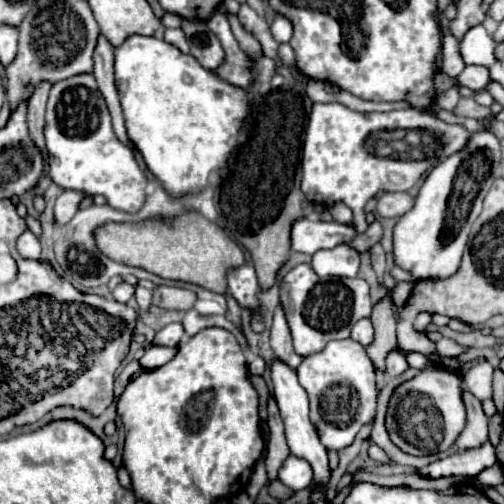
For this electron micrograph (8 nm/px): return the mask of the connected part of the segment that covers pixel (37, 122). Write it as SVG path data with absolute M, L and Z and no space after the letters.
M43 80L37 84L31 100L29 100L29 116L27 116L27 124L31 130L31 138L33 142L41 148L45 162L47 162L47 152L45 152L45 138L43 138L43 124L45 124L45 104L47 104L47 96L51 90L51 82Z

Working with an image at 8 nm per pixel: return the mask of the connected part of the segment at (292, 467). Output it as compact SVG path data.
M289 456L283 466L279 468L279 480L289 486L291 490L303 490L311 484L311 478L313 478L313 472L311 472L311 466L297 458L297 456Z

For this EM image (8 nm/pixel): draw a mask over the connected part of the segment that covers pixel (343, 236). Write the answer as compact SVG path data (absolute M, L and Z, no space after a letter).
M299 218L291 228L291 250L315 254L321 248L333 248L341 242L349 242L355 236L353 226Z

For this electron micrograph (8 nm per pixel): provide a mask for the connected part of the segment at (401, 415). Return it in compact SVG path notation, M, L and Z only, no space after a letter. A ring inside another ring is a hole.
M427 366L417 376L397 386L389 400L385 418L391 442L413 456L429 456L449 450L465 424L467 412L463 406L463 380L459 374L437 366Z

